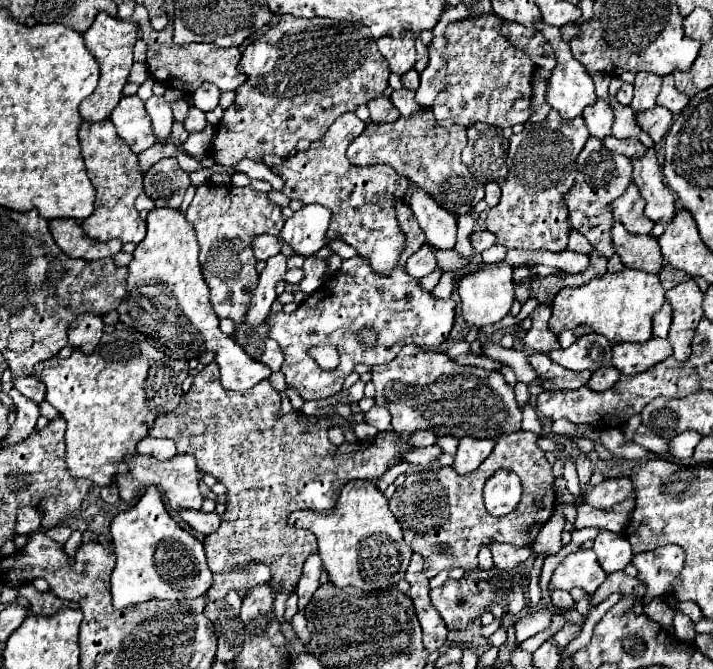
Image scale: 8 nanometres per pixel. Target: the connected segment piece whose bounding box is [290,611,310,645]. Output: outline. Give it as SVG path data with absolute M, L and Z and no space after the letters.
M298 611L294 617L292 617L292 627L294 627L294 631L296 631L296 635L300 637L300 641L304 643L304 645L308 645L308 641L310 641L310 631L306 629L306 619L304 619L304 611Z

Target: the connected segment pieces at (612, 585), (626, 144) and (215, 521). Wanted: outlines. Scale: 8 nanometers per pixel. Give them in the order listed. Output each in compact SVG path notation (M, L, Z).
M616 571L616 573L610 573L606 577L606 581L596 589L594 593L594 599L592 599L592 605L598 605L602 603L608 595L612 593L626 593L626 595L634 595L634 597L642 597L644 595L644 585L634 579L634 577L628 577L624 571Z
M604 137L604 147L614 153L622 153L626 157L636 157L644 155L644 145L638 139L616 139L616 137Z
M182 509L180 511L182 521L186 521L194 531L198 531L200 535L210 535L220 527L220 515L218 513L204 513L204 511L190 511L190 509Z

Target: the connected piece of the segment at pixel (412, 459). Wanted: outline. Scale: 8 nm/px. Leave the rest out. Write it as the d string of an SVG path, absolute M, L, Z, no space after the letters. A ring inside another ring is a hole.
M437 445L416 448L404 454L404 460L415 466L429 466L443 453Z

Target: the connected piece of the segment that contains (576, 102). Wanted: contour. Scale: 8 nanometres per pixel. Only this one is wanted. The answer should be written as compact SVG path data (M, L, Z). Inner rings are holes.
M542 21L538 25L538 30L541 29L541 33L545 38L549 38L549 42L552 45L556 53L556 67L552 69L550 73L550 79L548 79L548 91L546 91L546 101L552 109L556 109L562 119L576 119L578 115L582 115L584 107L586 105L592 105L596 101L596 93L594 93L594 83L588 75L588 71L584 69L582 63L578 63L570 51L570 45L562 39L560 29L558 27L548 27L546 23Z

